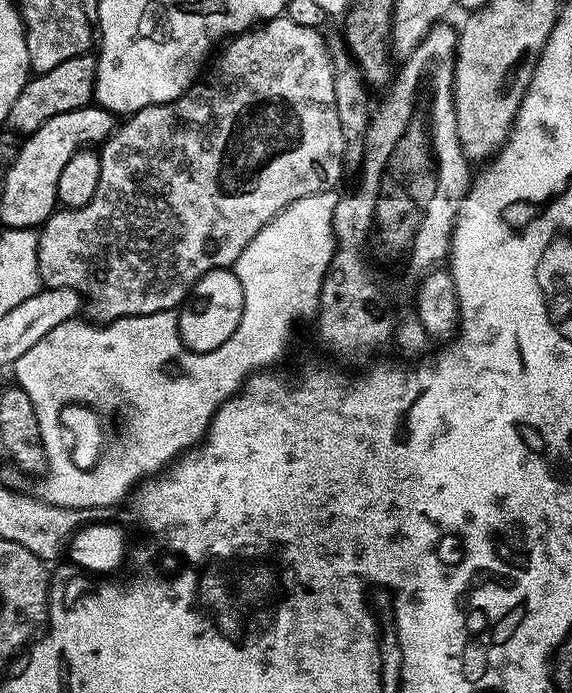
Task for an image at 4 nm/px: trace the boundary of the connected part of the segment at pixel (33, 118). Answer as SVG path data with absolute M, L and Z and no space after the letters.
M85 54L66 58L66 62L54 66L54 70L33 75L27 86L14 98L14 106L10 106L7 127L21 132L27 138L38 130L38 126L46 126L50 118L58 114L66 114L70 110L89 107L96 95L96 56Z

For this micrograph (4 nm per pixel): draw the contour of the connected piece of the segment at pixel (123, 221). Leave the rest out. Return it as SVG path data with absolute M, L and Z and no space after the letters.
M277 18L267 21L247 32L240 33L240 35L235 38L229 39L226 44L228 49L217 58L216 65L214 65L212 69L209 67L207 71L203 73L202 79L193 84L184 95L176 100L171 100L169 104L155 104L149 108L143 108L142 110L131 113L131 115L125 119L128 121L126 121L121 128L119 125L99 149L100 161L102 162L102 178L98 178L98 190L94 190L94 198L90 198L90 202L82 208L53 211L52 215L44 221L42 227L39 229L37 270L40 272L41 285L43 285L44 288L69 288L70 290L74 290L81 296L83 303L86 305L86 316L88 312L87 319L100 326L110 324L114 320L121 320L127 316L145 316L146 314L154 314L155 312L171 312L179 309L181 305L189 299L192 289L196 287L196 282L202 279L207 272L213 272L219 268L231 269L233 265L235 265L238 257L242 254L242 250L246 250L246 246L249 242L251 242L283 208L290 206L298 198L306 198L307 196L313 196L319 192L333 191L333 189L337 187L335 184L339 182L340 175L346 172L344 165L344 140L342 136L342 123L338 120L338 106L335 105L334 56L332 52L328 53L328 48L324 45L324 40L320 35L321 33L317 31L317 29L311 28L310 26L298 26L298 22L290 22L287 18Z

